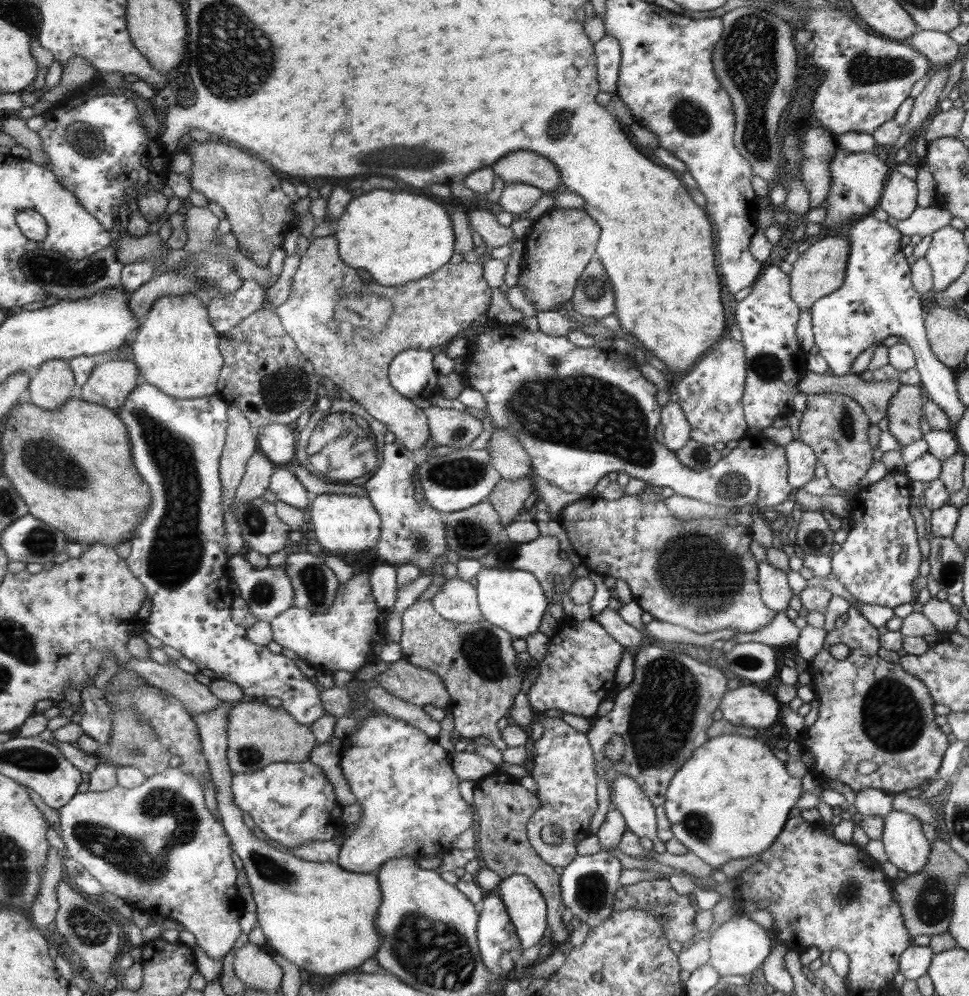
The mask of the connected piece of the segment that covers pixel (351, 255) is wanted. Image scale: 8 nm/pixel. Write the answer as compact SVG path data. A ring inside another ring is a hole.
M374 190L362 194L350 200L334 227L340 259L347 266L368 270L381 286L402 286L425 278L449 264L455 253L449 213L440 204L408 192Z

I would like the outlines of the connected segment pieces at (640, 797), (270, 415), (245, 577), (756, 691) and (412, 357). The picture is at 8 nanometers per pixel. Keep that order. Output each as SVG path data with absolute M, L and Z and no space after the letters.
M617 774L610 785L612 786L610 809L616 810L624 818L627 829L633 834L639 838L652 839L654 851L664 853L666 844L660 842L660 838L656 835L655 807L640 784L626 774Z
M258 310L219 336L219 350L224 364L218 378L217 392L229 403L238 406L252 423L254 430L270 423L294 426L306 411L313 411L319 400L318 386L324 381L315 373L313 364L298 351L292 338L285 332L278 316L270 310Z
M243 554L232 555L228 559L227 573L231 580L238 584L241 592L240 597L246 601L252 614L259 621L270 623L278 614L293 606L294 588L292 588L292 582L290 582L288 574L282 566L280 568L268 566L258 570L245 559Z
M740 685L736 689L728 689L719 704L724 719L734 726L746 726L750 728L768 728L780 721L782 704L776 700L775 695L763 690L762 685Z
M411 349L399 352L390 362L389 381L392 386L405 398L410 400L420 398L429 399L440 393L438 388L439 372L434 368L433 354L430 351Z

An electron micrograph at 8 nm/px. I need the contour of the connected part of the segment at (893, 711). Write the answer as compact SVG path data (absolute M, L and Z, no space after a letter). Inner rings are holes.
M851 607L847 614L848 618L846 619L844 626L842 626L842 628L835 627L826 635L823 647L820 652L812 658L808 666L808 671L812 678L811 683L814 686L814 692L816 694L815 698L821 702L816 722L814 722L812 726L806 727L802 736L797 739L800 747L814 756L814 774L812 773L810 778L812 780L818 780L820 778L825 781L840 781L841 783L844 783L844 785L848 785L856 794L864 788L876 788L877 790L889 792L890 794L908 792L912 788L920 788L924 782L929 782L936 777L940 767L942 766L942 760L946 749L949 747L946 734L944 734L944 731L942 731L942 729L940 729L934 721L934 718L936 718L936 714L933 711L935 705L934 699L930 696L928 687L922 682L922 680L918 679L917 676L906 672L906 669L902 669L902 667L897 663L887 662L877 654L877 650L881 647L880 635L878 635L877 628L874 628L874 626L872 626L872 624L870 624L870 622L868 622L868 620L866 620L866 618L864 618L864 616L862 616L855 607ZM833 644L846 644L846 646L848 646L849 654L845 660L838 660L830 654L830 647ZM867 760L876 763L878 768L876 768L872 774L863 776L862 774L859 774L856 769L860 762Z

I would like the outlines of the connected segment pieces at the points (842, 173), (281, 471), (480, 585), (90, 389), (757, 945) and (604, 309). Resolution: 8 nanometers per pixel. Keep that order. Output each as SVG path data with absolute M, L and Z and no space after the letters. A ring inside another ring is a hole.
M837 148L836 154L830 162L832 186L825 204L827 216L822 224L830 228L832 226L838 227L842 222L848 224L858 217L872 214L879 206L888 174L888 166L873 151L856 154L856 152Z
M274 466L274 473L270 477L270 490L278 496L278 500L284 501L290 506L304 510L308 506L309 500L307 490L296 478L292 471L278 466Z
M483 566L476 578L477 599L484 619L516 638L525 639L539 631L549 600L538 579L531 572Z
M114 359L94 365L80 399L118 410L140 382L138 365L133 360Z
M743 913L735 914L730 920L721 924L710 937L710 959L708 964L723 976L745 976L749 978L754 970L762 967L771 952L768 932Z
M595 257L578 280L573 295L574 311L587 320L604 319L616 312L615 295L605 269Z

